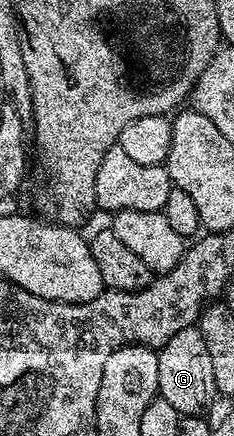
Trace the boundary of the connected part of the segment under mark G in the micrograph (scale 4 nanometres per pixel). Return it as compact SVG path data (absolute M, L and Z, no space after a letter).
M198 327L182 329L158 350L159 355L159 391L163 397L179 412L180 417L202 417L214 401L217 401L215 380L213 379L213 355L205 344L205 335Z

